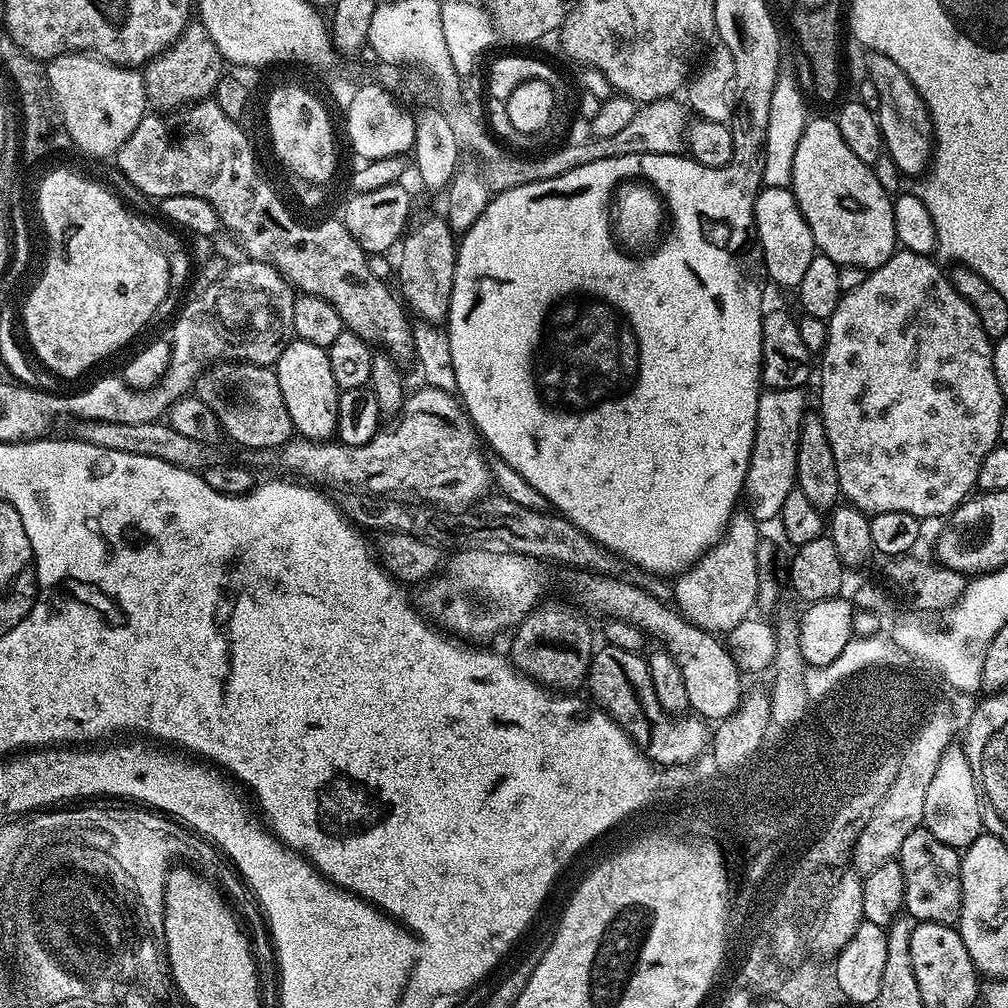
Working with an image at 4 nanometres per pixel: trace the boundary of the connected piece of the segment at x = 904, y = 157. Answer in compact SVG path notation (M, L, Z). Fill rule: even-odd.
M869 51L867 79L878 86L881 106L878 111L880 129L884 135L884 146L887 154L894 160L905 177L919 177L929 167L934 155L934 133L932 119L924 99L918 94L914 82L906 78L902 66L886 54Z

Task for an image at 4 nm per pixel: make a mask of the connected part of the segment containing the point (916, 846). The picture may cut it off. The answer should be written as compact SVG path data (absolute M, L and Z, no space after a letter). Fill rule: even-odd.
M923 826L906 834L898 859L904 875L904 908L913 921L950 925L959 921L962 910L960 857L957 849L946 842L938 842Z

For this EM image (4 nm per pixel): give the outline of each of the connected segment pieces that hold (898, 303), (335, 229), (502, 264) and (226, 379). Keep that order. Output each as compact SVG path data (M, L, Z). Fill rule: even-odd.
M905 250L893 252L892 257L886 263L869 271L866 282L862 282L862 286L858 286L855 290L850 290L841 295L838 302L838 310L834 310L832 317L827 320L828 342L818 360L818 380L820 376L820 410L818 410L818 416L824 422L825 432L828 435L830 448L834 454L834 463L838 468L841 497L851 507L859 508L861 512L875 514L877 512L885 512L886 510L902 510L906 514L914 514L921 518L927 518L927 516L947 518L951 516L953 510L959 504L964 503L969 496L973 495L976 483L978 482L978 470L982 470L982 458L986 458L986 454L990 454L990 450L997 447L1000 439L1000 419L1002 418L1002 410L1006 407L1006 397L1004 397L1002 390L998 386L998 378L994 378L994 362L992 361L993 341L989 340L987 334L982 330L982 326L978 322L978 314L974 314L970 302L966 302L966 298L962 298L962 294L958 294L958 290L954 290L951 279L946 275L946 272L943 272L932 260L934 259L931 255L924 255L922 253L912 253Z
M212 98L189 104L168 115L146 114L142 122L138 122L134 134L126 138L114 160L125 178L149 198L161 201L167 196L190 194L210 202L221 225L229 228L248 251L245 252L247 259L260 260L271 268L277 268L293 289L301 293L326 298L326 302L338 310L338 318L342 318L347 331L358 334L368 344L387 353L391 359L397 362L411 361L416 355L414 324L401 297L393 289L392 293L385 281L372 275L367 266L368 256L362 246L354 242L350 230L346 230L339 219L324 220L321 224L299 224L292 217L291 210L280 201L279 194L260 177L256 160L252 157L252 144L240 126L237 121L227 117Z
M650 154L649 156L633 156L630 163L624 168L624 160L620 158L602 158L598 162L590 162L586 166L578 166L566 174L558 174L554 178L546 178L542 182L530 182L526 186L514 186L514 190L497 192L491 197L478 222L470 226L470 230L463 233L462 239L458 244L456 253L456 269L454 270L454 290L450 298L450 310L446 321L446 331L450 342L450 351L453 355L454 374L457 375L457 386L455 391L462 401L462 407L468 414L468 419L472 421L477 433L482 437L483 443L488 444L496 451L495 455L501 460L510 462L538 494L544 496L545 501L559 515L565 516L578 530L582 530L590 537L595 544L601 548L613 552L621 560L629 565L641 568L644 572L653 572L656 576L675 577L677 574L687 572L697 560L701 560L720 539L724 537L732 522L734 513L737 511L736 499L741 499L744 490L744 476L750 466L750 454L754 446L754 434L756 433L756 415L758 414L758 402L762 391L762 381L760 379L760 363L762 362L762 322L766 305L764 305L764 284L766 285L766 273L764 271L764 255L760 239L756 237L756 219L754 218L754 204L750 204L750 232L748 232L748 192L758 195L762 185L756 181L756 176L740 176L740 168L731 168L729 164L721 168L711 168L702 166L697 160L689 158L687 155L667 156L666 154ZM620 173L626 176L652 176L664 192L668 192L668 200L672 200L672 213L676 214L676 232L672 232L672 240L664 244L664 252L656 252L648 264L632 264L632 258L624 260L624 256L616 256L612 252L612 244L608 244L608 236L611 234L610 228L604 228L604 208L603 198L608 196L608 188L620 180Z
M216 362L201 373L195 382L194 394L218 418L223 435L229 436L236 444L244 448L274 448L279 449L294 436L292 419L286 410L286 402L282 398L282 386L278 386L278 378L271 367L263 368L257 364L243 362Z

